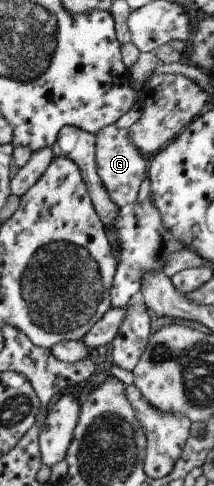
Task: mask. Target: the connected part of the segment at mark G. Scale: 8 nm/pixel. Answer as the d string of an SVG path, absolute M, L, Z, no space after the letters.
M109 124L103 126L101 130L97 130L94 137L97 176L107 191L111 202L120 210L125 209L135 202L137 189L147 176L147 170L145 170L147 158L143 154L139 154L139 150L133 146L133 142L129 140L127 128L119 129L116 128L115 124Z

